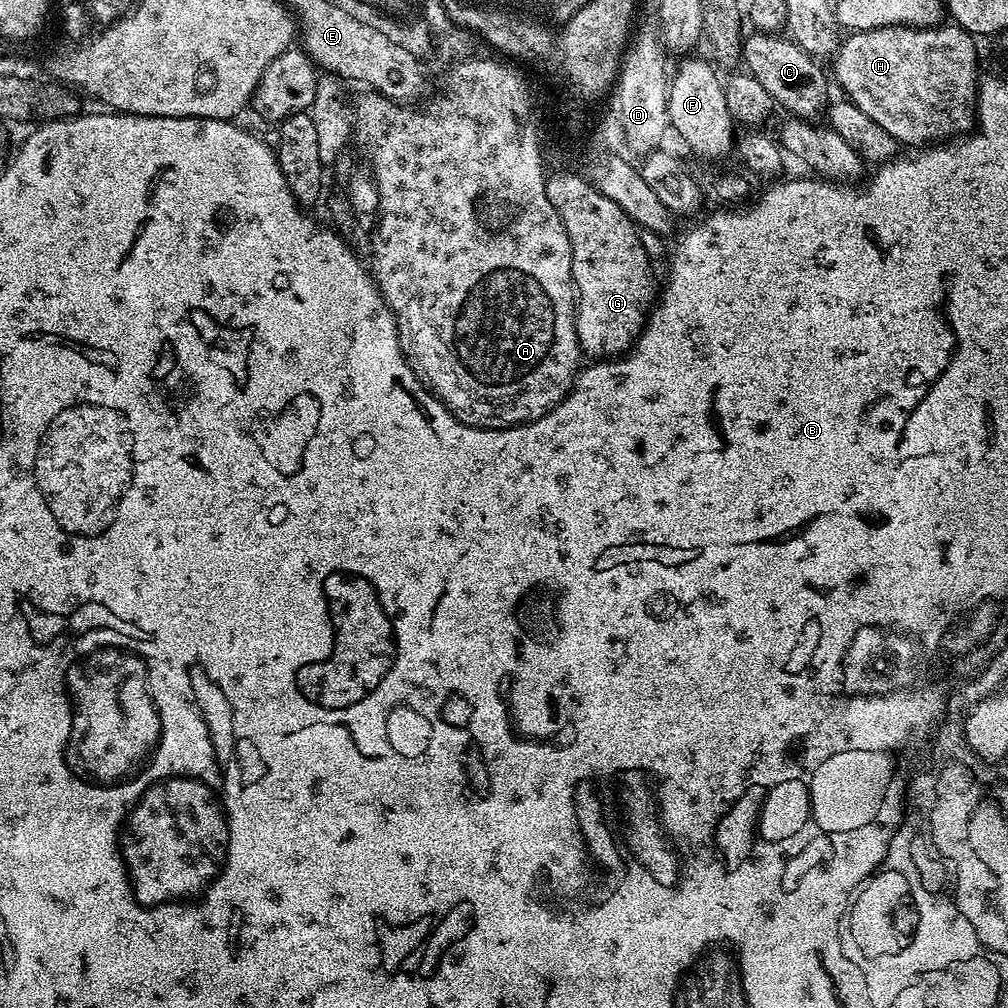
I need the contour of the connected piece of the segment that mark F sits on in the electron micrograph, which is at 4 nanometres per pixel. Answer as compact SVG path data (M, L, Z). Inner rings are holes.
M684 58L680 65L670 76L668 85L668 114L671 131L677 132L678 135L684 136L684 140L704 159L704 162L720 162L728 151L730 153L734 148L734 119L730 114L730 110L726 106L726 94L721 77L716 77L717 69L711 63L707 64L704 60L688 60L692 58Z

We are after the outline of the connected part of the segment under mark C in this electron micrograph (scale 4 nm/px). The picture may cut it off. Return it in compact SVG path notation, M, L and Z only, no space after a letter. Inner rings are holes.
M759 30L751 33L753 36L745 35L742 40L742 60L748 64L747 71L751 72L758 82L770 94L777 105L785 108L785 113L793 117L815 121L816 115L825 111L829 103L828 80L824 72L819 68L817 57L811 56L802 46L798 46L787 35L769 34Z

